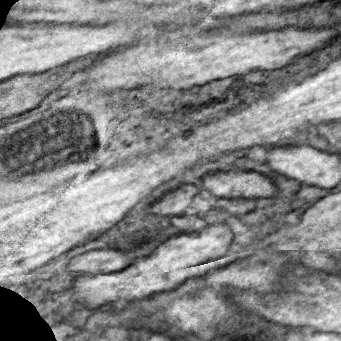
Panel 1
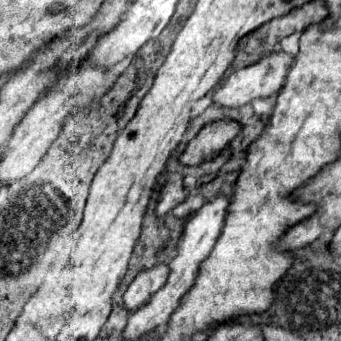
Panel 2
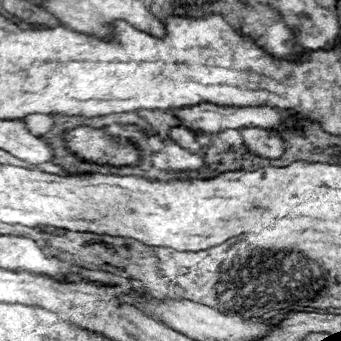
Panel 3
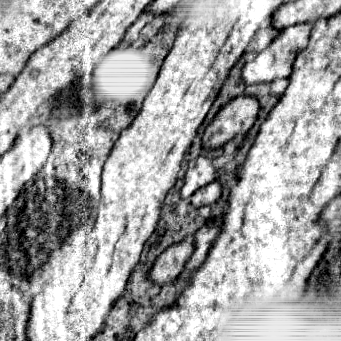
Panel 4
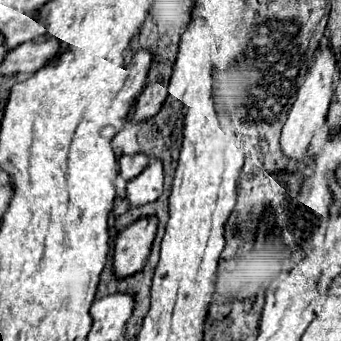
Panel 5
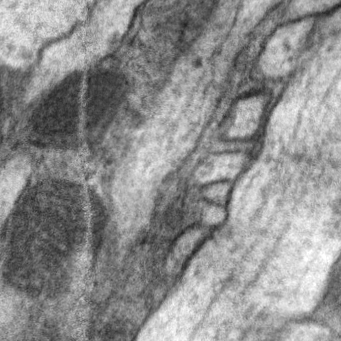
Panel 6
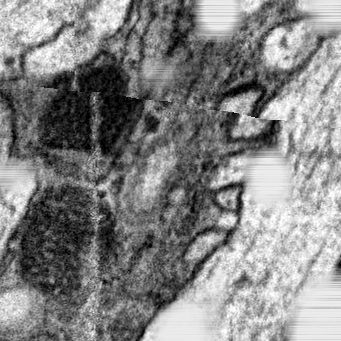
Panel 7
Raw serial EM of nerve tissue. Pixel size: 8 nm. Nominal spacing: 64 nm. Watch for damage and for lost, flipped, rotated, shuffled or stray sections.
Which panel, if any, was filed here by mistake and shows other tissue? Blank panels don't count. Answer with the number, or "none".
none

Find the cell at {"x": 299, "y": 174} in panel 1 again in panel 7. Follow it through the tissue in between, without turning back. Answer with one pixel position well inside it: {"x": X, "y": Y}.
{"x": 289, "y": 47}

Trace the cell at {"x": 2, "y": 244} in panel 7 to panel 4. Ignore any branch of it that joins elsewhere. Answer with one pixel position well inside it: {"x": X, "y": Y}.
{"x": 29, "y": 155}

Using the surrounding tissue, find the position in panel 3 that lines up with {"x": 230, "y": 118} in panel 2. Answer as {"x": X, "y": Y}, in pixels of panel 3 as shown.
{"x": 70, "y": 145}

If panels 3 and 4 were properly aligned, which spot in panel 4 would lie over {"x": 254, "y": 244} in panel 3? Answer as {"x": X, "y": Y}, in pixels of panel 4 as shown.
{"x": 78, "y": 222}

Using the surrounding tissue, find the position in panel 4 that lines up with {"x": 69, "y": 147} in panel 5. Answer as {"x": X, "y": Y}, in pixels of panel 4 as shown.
{"x": 264, "y": 228}

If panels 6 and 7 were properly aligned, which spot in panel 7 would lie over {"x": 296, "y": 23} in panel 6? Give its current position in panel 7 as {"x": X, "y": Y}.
{"x": 296, "y": 24}

